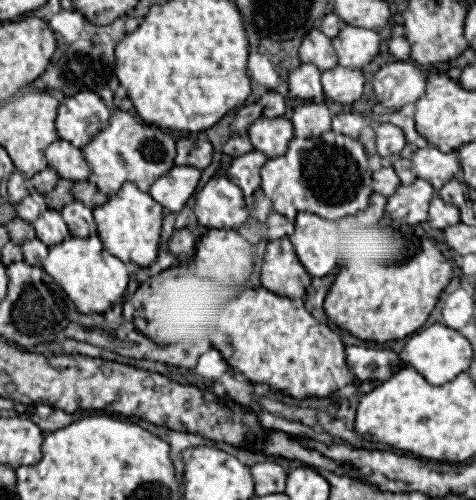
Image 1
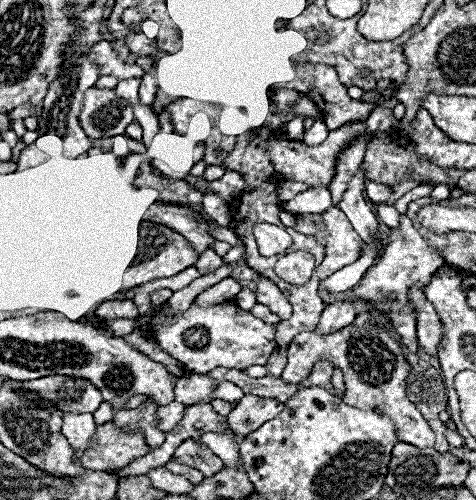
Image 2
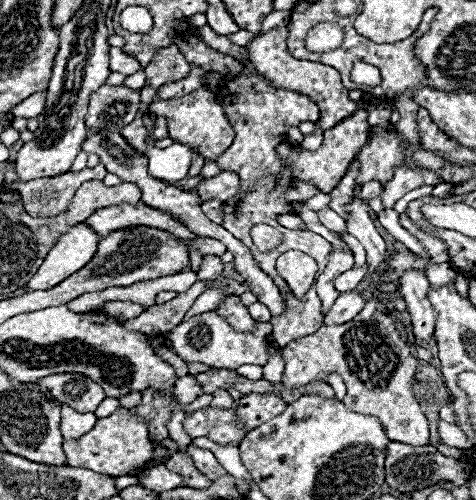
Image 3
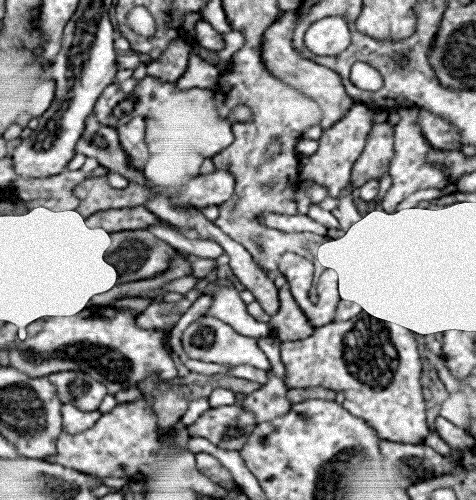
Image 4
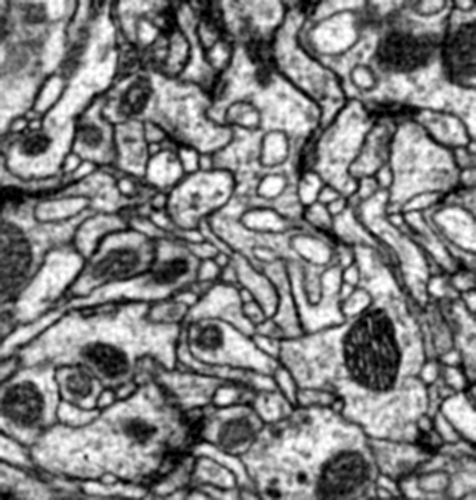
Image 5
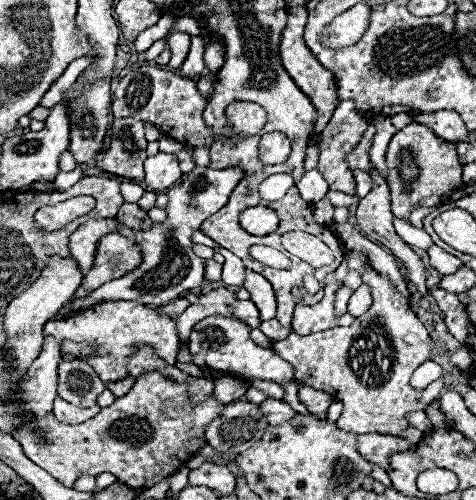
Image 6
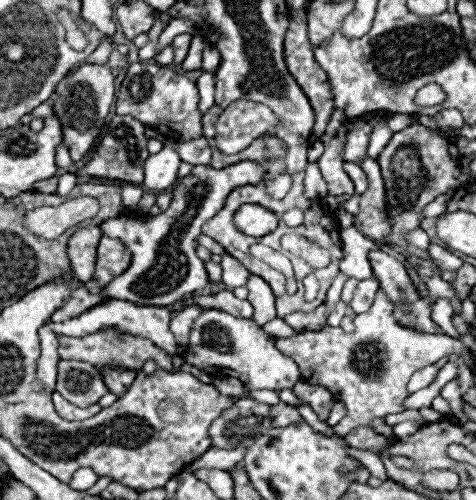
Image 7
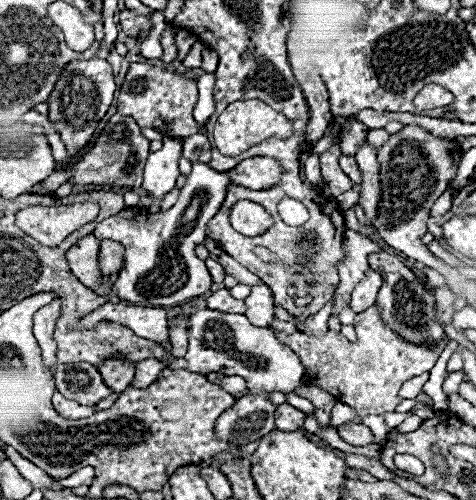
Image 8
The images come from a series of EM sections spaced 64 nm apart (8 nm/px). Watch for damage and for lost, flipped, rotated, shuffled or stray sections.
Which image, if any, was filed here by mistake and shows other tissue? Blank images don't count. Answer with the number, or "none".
1

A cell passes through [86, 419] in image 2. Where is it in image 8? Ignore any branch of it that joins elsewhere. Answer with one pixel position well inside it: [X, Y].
[67, 408]

